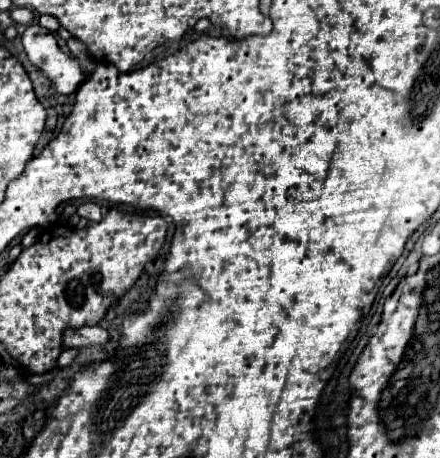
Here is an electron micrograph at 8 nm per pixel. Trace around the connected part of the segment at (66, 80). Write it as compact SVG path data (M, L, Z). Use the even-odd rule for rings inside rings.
M33 23L23 31L21 39L29 61L49 77L57 93L69 95L77 91L83 81L79 63L59 49L51 31Z

